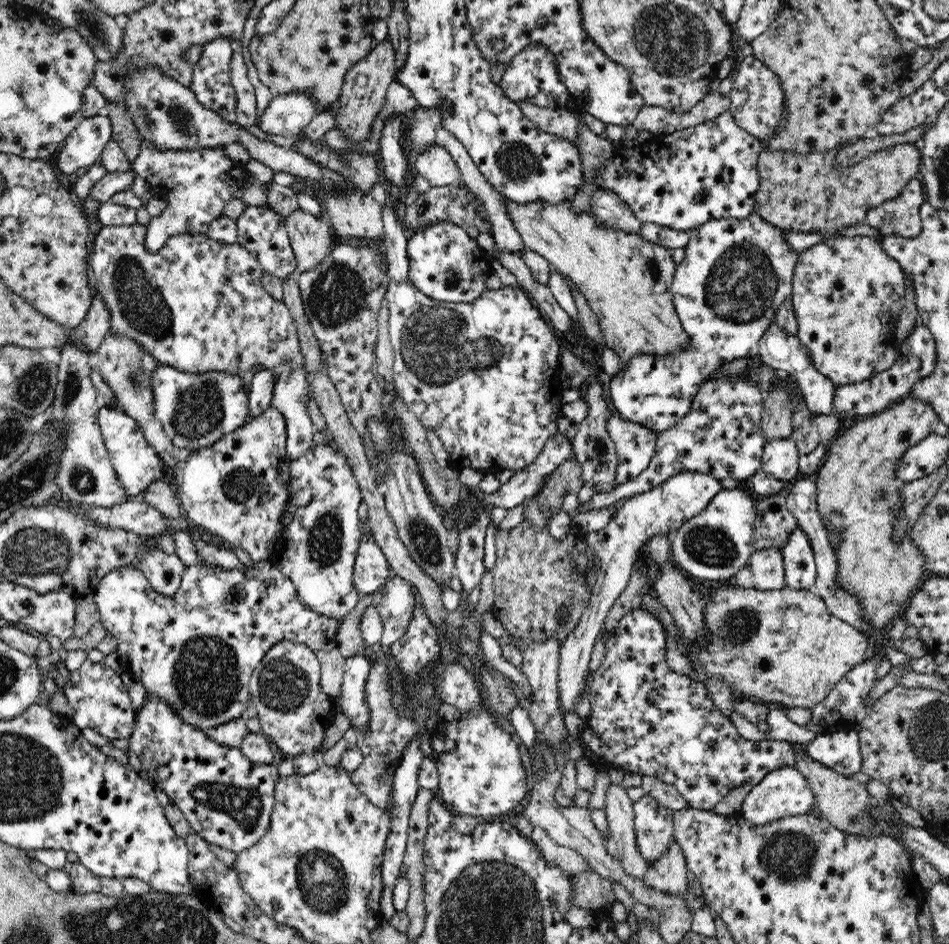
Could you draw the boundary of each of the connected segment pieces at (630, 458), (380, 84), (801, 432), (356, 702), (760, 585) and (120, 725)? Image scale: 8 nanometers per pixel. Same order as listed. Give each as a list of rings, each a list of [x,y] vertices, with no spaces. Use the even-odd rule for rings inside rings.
[[[620,415],[608,418],[606,429],[614,441],[617,454],[616,486],[627,484],[648,468],[656,452],[658,433]]]
[[[387,37],[376,44],[374,49],[368,52],[368,55],[363,56],[355,63],[343,79],[341,93],[335,105],[339,108],[338,129],[342,129],[351,140],[360,142],[366,138],[367,132],[371,129],[372,121],[385,101],[388,88],[395,80],[397,62],[393,41]]]
[[[800,395],[800,406],[792,416],[791,437],[797,444],[800,455],[808,454],[818,443],[830,443],[838,435],[839,416],[836,413],[828,415],[812,414],[803,404]]]
[[[369,654],[345,657],[343,684],[340,686],[341,712],[354,723],[363,727],[368,722],[369,710],[364,700],[364,685],[369,673]]]
[[[757,551],[750,556],[744,568],[732,576],[731,583],[760,591],[780,590],[785,587],[783,570],[784,559],[780,551]]]
[[[87,658],[78,670],[70,673],[70,678],[62,689],[70,701],[70,706],[76,710],[72,719],[78,728],[92,728],[109,740],[128,738],[131,735],[137,710],[132,704],[130,693],[121,675],[118,675],[104,662],[94,662]]]

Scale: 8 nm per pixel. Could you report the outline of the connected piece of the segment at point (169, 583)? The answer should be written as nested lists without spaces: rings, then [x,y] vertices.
[[[156,547],[149,549],[137,566],[144,571],[150,586],[160,596],[174,596],[180,590],[187,567],[175,555],[168,555]]]

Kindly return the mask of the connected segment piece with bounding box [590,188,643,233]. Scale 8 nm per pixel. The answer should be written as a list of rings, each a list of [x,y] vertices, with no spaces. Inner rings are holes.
[[[599,188],[592,195],[590,208],[600,221],[620,227],[626,232],[638,233],[643,224],[636,213],[630,209],[630,205],[624,202],[624,199],[614,190]]]

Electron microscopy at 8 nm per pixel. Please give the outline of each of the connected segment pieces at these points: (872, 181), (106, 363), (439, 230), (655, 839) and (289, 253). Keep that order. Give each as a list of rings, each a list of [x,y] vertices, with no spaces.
[[[915,143],[894,144],[848,168],[835,168],[833,158],[834,152],[792,155],[792,153],[770,153],[766,149],[762,150],[758,155],[760,186],[756,192],[757,215],[778,228],[804,232],[820,231],[820,233],[830,233],[832,236],[839,228],[863,223],[869,208],[898,196],[909,180],[917,178],[919,174],[920,150]]]
[[[111,331],[100,343],[96,350],[95,363],[104,384],[110,388],[112,399],[103,406],[119,409],[131,416],[141,428],[148,444],[155,448],[166,468],[176,468],[178,462],[184,461],[190,453],[188,449],[178,448],[172,443],[168,433],[164,431],[160,419],[154,413],[154,374],[161,366],[160,361],[136,339]]]
[[[450,220],[434,222],[411,233],[407,250],[410,259],[408,277],[430,300],[470,304],[488,290],[486,280],[493,274],[492,254],[482,249],[466,228]]]
[[[645,794],[634,802],[634,814],[638,851],[654,862],[675,842],[674,811]]]
[[[268,205],[244,207],[244,212],[239,214],[237,221],[237,243],[248,249],[252,256],[260,261],[265,272],[270,272],[276,277],[284,278],[287,274],[295,273],[295,258],[285,230],[284,217],[275,212]]]

